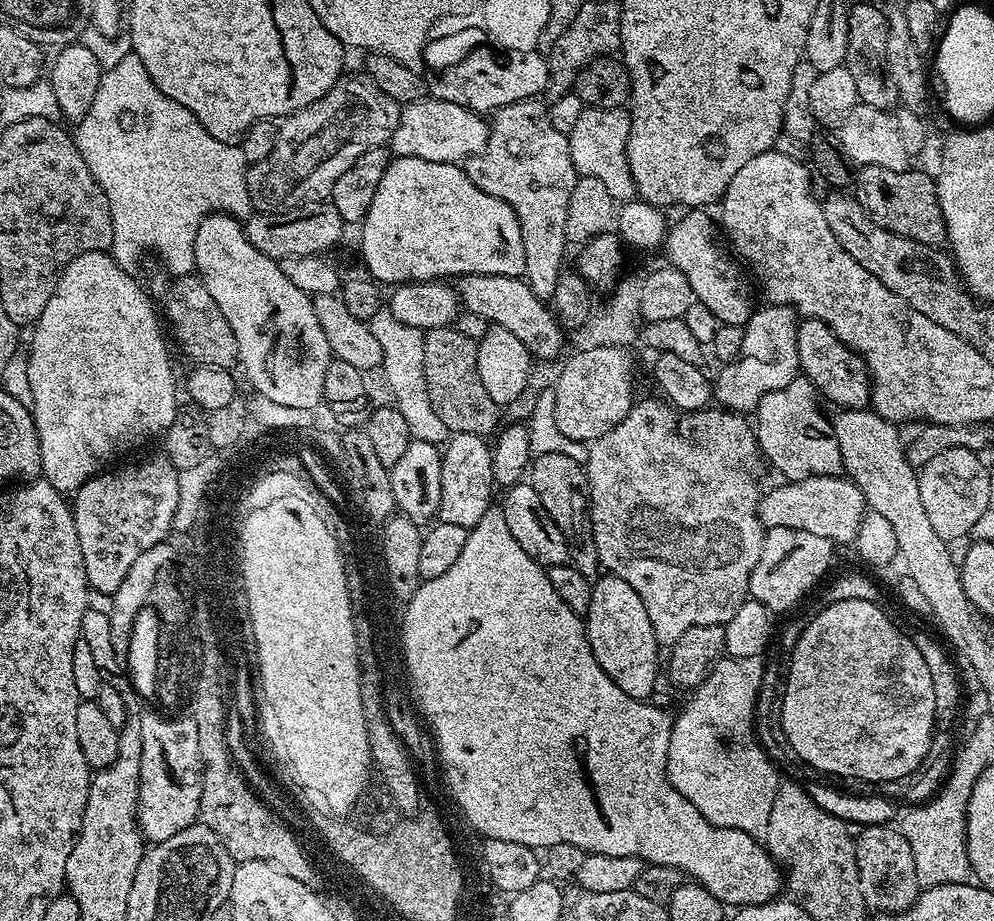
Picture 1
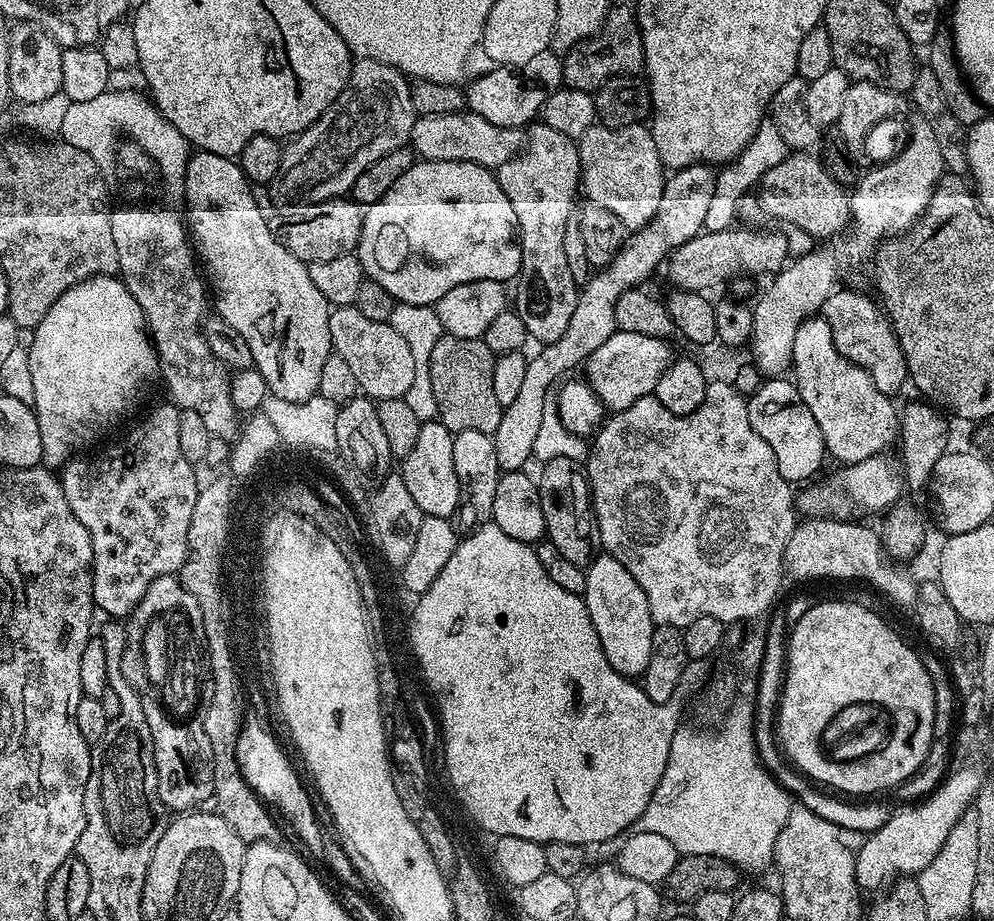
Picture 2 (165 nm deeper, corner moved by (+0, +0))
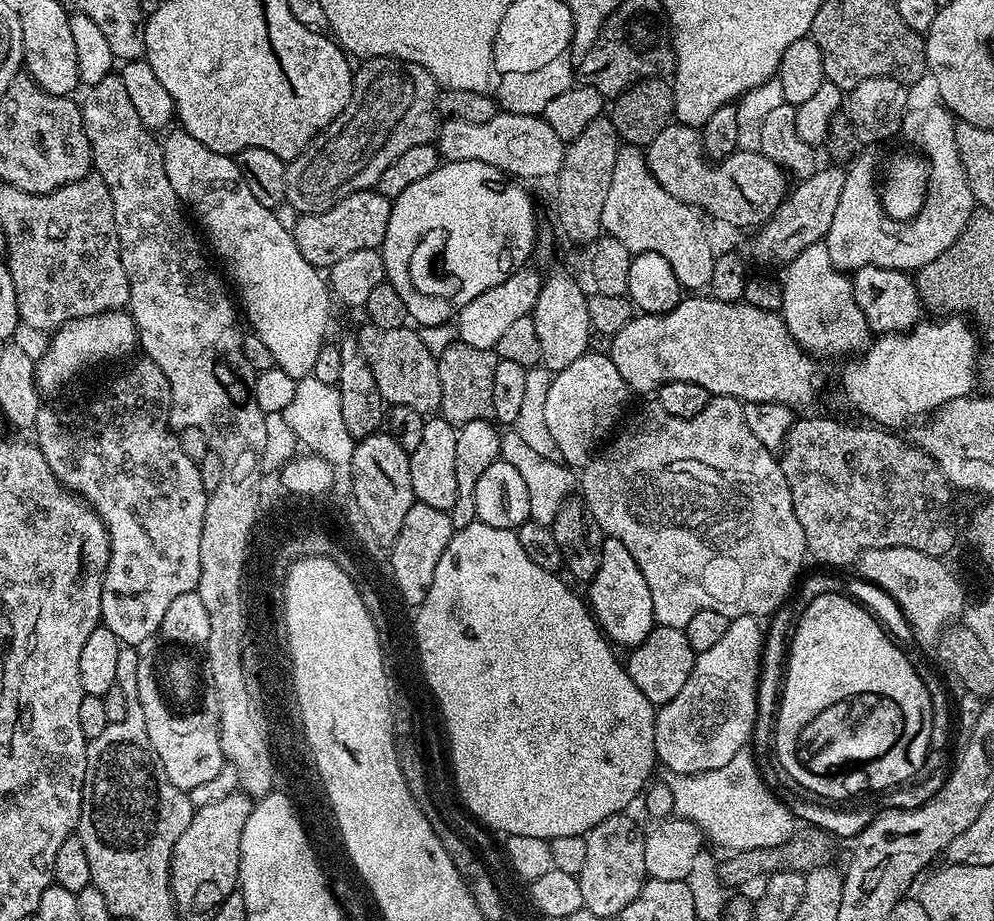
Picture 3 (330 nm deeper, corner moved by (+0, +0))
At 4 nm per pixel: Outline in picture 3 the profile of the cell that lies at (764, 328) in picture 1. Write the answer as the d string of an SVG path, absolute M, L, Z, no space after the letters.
M935 107L913 111L906 120L906 139L924 144L928 156L932 156L932 196L928 196L928 208L924 208L924 216L920 216L916 224L896 228L896 224L888 224L888 220L880 216L876 196L872 196L872 164L868 164L873 155L871 151L861 151L847 165L842 198L838 198L838 210L834 210L834 220L823 239L828 245L830 262L834 262L841 272L851 274L862 266L882 266L911 273L934 262L938 254L950 250L963 234L977 203L972 197L970 182L966 182L966 170L958 158L958 146L954 142L957 123L947 108Z

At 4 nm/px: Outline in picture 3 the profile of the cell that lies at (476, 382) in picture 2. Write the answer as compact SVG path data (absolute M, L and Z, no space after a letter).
M461 342L446 346L436 356L438 382L442 382L442 398L439 415L454 426L479 420L495 421L494 414L494 366L500 357L493 349L478 349Z

